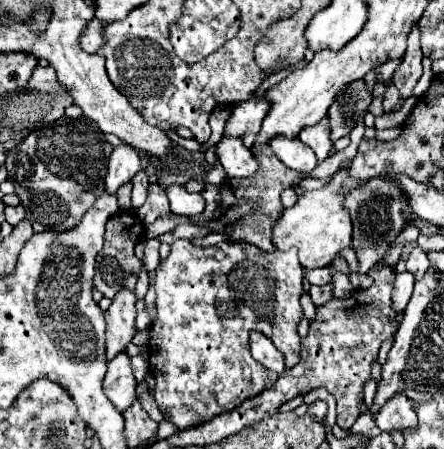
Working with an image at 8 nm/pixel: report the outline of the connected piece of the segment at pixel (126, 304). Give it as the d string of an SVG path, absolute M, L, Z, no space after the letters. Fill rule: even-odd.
M130 289L118 291L112 299L110 309L106 311L106 355L108 361L114 359L126 345L132 341L136 333L136 295Z

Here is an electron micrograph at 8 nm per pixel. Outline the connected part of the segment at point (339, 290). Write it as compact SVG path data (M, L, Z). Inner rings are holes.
M332 269L332 291L334 291L334 297L338 297L338 299L348 297L348 295L354 291L348 275Z

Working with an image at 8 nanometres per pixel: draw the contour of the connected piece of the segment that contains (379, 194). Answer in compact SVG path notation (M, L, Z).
M382 177L370 179L370 183L366 183L364 187L352 189L344 199L344 207L348 209L354 225L354 247L360 261L360 273L368 273L384 257L390 243L404 229L406 219L410 215L410 207L398 187L390 179Z

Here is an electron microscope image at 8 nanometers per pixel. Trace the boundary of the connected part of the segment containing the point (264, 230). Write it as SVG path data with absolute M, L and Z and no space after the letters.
M264 143L262 147L258 147L258 151L254 151L254 157L260 163L260 171L258 175L250 177L250 179L226 179L218 189L220 189L220 205L216 209L216 213L210 221L206 223L198 223L202 227L206 227L212 233L224 233L230 237L230 241L244 241L244 243L252 243L262 251L276 251L276 247L272 245L270 239L270 229L272 223L276 221L276 217L282 213L282 203L280 203L280 193L284 189L288 189L292 185L292 181L296 177L300 177L302 173L290 171L288 167L284 167L280 163L280 159L270 151L270 145Z

